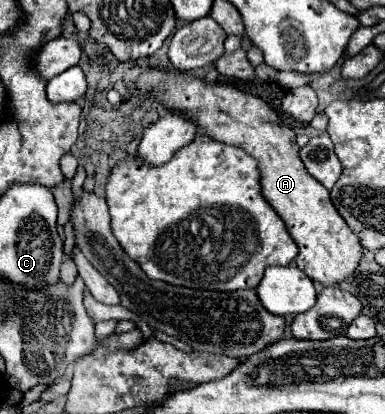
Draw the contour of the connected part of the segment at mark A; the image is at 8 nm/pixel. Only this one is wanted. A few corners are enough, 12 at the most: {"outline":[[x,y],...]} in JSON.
{"outline":[[176,68],[136,88],[256,158],[262,196],[330,286],[358,236],[308,174],[268,102]]}

